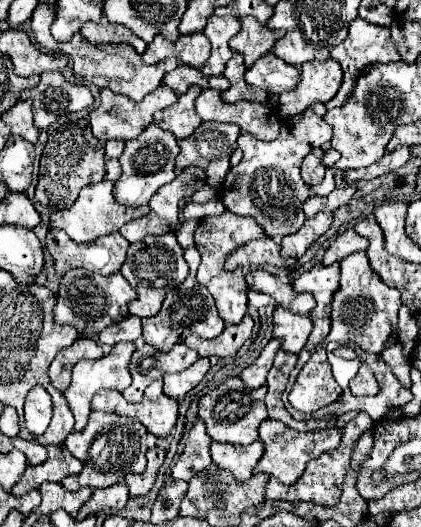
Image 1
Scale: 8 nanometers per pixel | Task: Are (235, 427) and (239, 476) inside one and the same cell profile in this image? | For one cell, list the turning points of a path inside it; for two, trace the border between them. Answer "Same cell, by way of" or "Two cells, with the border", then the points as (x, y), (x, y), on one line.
Two cells, with the border (213, 441), (224, 444), (249, 446), (250, 444), (252, 444), (252, 442), (255, 442), (257, 439), (259, 439)

